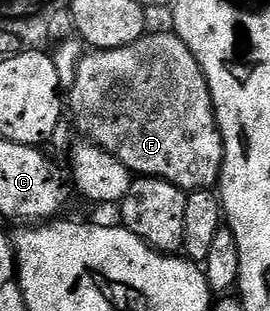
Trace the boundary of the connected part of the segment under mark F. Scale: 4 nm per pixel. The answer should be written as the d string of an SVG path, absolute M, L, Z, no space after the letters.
M170 30L167 31L159 31L156 35L154 33L145 34L133 45L122 47L121 49L113 49L112 51L92 50L90 53L87 53L91 55L85 56L80 61L79 68L75 71L75 80L71 83L69 115L75 118L75 127L83 134L80 136L86 142L92 143L95 147L99 147L102 151L109 153L113 157L117 157L117 161L121 161L121 165L125 165L125 169L129 169L132 176L164 179L188 193L193 191L209 191L218 188L219 174L223 164L223 138L215 120L213 97L209 93L209 85L205 81L205 73L201 69L197 57L193 57L193 53L189 53L189 45L185 45L185 41L181 41L179 35L172 33Z

